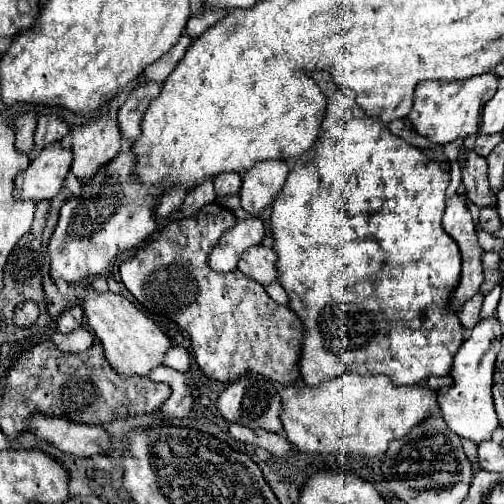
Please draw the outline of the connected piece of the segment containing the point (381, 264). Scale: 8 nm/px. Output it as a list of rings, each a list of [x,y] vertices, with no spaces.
[[[316,71],[312,73],[312,79],[318,83],[318,87],[328,99],[320,135],[306,153],[302,153],[292,161],[286,185],[272,203],[272,217],[270,217],[270,227],[274,233],[274,251],[278,255],[276,259],[278,281],[282,285],[290,285],[286,287],[288,307],[302,319],[304,325],[304,343],[298,359],[300,375],[310,387],[336,375],[342,375],[346,371],[356,371],[364,375],[384,373],[394,381],[394,385],[418,385],[426,381],[430,375],[448,375],[452,369],[452,357],[458,351],[458,345],[462,345],[464,341],[464,327],[460,323],[460,317],[450,307],[452,293],[458,287],[462,275],[460,251],[456,241],[442,229],[442,213],[446,209],[446,187],[450,175],[442,171],[436,161],[428,159],[422,151],[418,151],[418,147],[406,143],[402,137],[392,135],[390,129],[382,125],[382,121],[378,121],[378,117],[370,117],[364,109],[360,109],[358,103],[350,97],[350,93],[332,79],[332,75],[328,75],[326,71]]]

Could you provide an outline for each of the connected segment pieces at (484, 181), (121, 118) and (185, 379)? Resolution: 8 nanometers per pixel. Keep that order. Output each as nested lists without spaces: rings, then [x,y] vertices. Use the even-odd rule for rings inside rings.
[[[464,147],[460,151],[466,153],[464,167],[462,167],[462,183],[466,185],[468,199],[472,203],[476,203],[478,207],[492,205],[494,203],[494,195],[490,193],[490,185],[488,185],[486,159],[476,155],[476,151],[466,151]]]
[[[148,81],[144,85],[136,85],[128,93],[124,105],[118,111],[118,125],[126,139],[134,141],[140,135],[142,117],[144,117],[146,109],[150,107],[150,103],[160,95],[160,91],[162,91],[162,85]]]
[[[156,367],[150,375],[152,381],[164,381],[172,387],[172,397],[162,405],[162,413],[168,417],[186,417],[190,409],[194,407],[194,395],[192,395],[192,385],[194,377],[190,371],[182,373],[172,367]]]

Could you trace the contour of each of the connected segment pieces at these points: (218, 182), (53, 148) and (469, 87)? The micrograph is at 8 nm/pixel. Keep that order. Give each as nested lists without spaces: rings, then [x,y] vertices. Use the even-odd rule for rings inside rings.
[[[222,173],[220,177],[214,177],[214,189],[218,197],[234,195],[240,191],[240,175],[238,173]]]
[[[60,143],[46,145],[34,161],[30,161],[28,169],[20,171],[16,177],[16,199],[52,199],[60,189],[72,165],[72,151],[62,147]]]
[[[482,73],[478,77],[470,77],[466,81],[424,81],[418,85],[414,95],[414,107],[408,113],[406,121],[416,129],[418,135],[444,145],[456,141],[458,137],[468,137],[478,131],[482,121],[482,107],[488,99],[494,97],[498,87],[498,77],[494,73]]]

